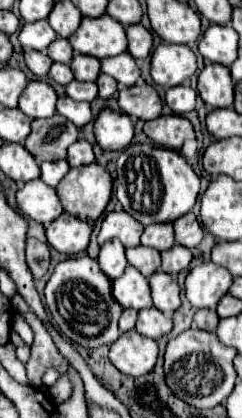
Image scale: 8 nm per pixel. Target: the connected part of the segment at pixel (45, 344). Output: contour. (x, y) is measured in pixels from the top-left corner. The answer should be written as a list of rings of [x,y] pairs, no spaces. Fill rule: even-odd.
[[[33,312],[21,314],[21,316],[31,327],[35,336],[31,345],[30,361],[25,364],[25,368],[28,369],[27,377],[34,388],[41,389],[41,376],[50,367],[54,367],[62,375],[67,371],[68,362],[60,354],[52,337],[48,335],[48,331]]]

